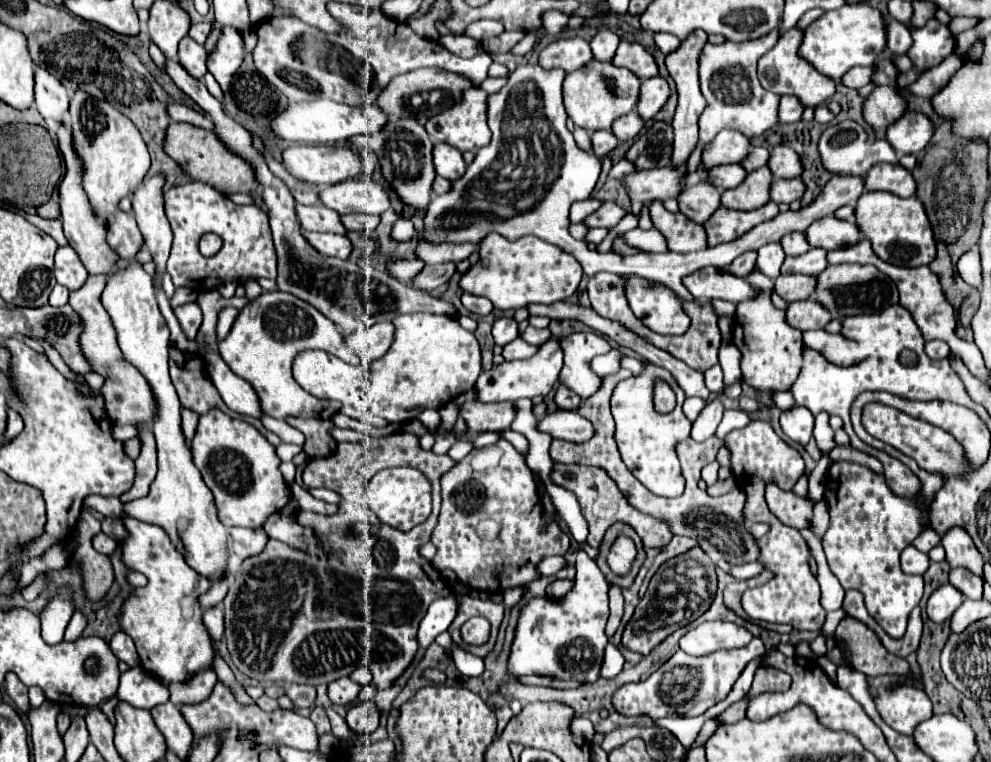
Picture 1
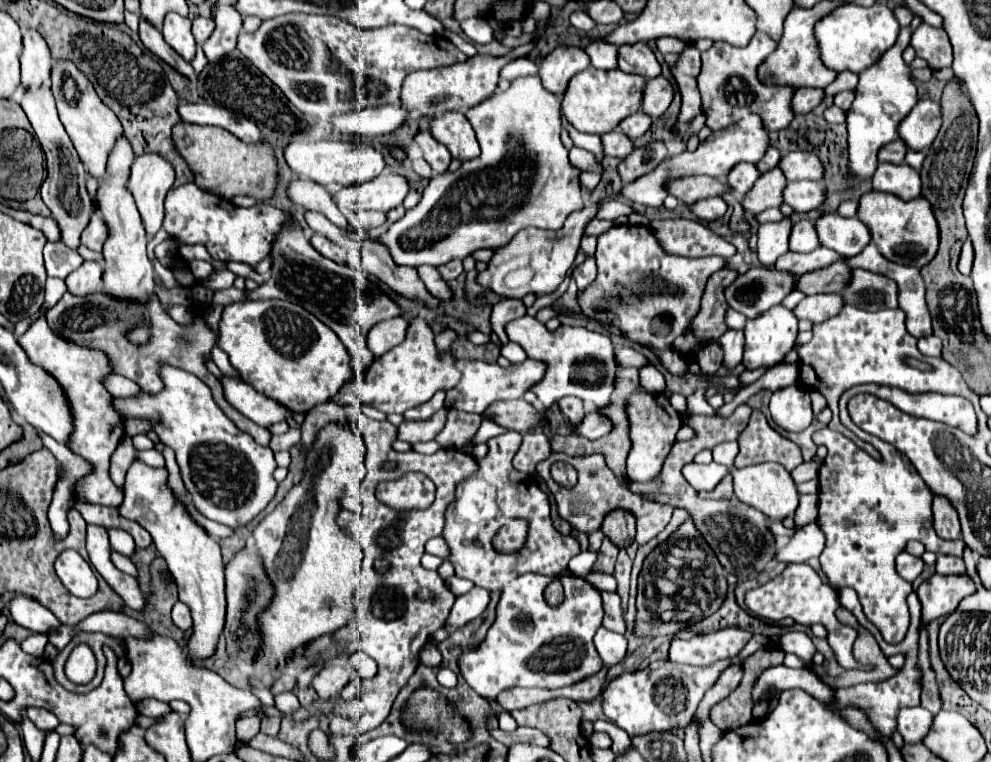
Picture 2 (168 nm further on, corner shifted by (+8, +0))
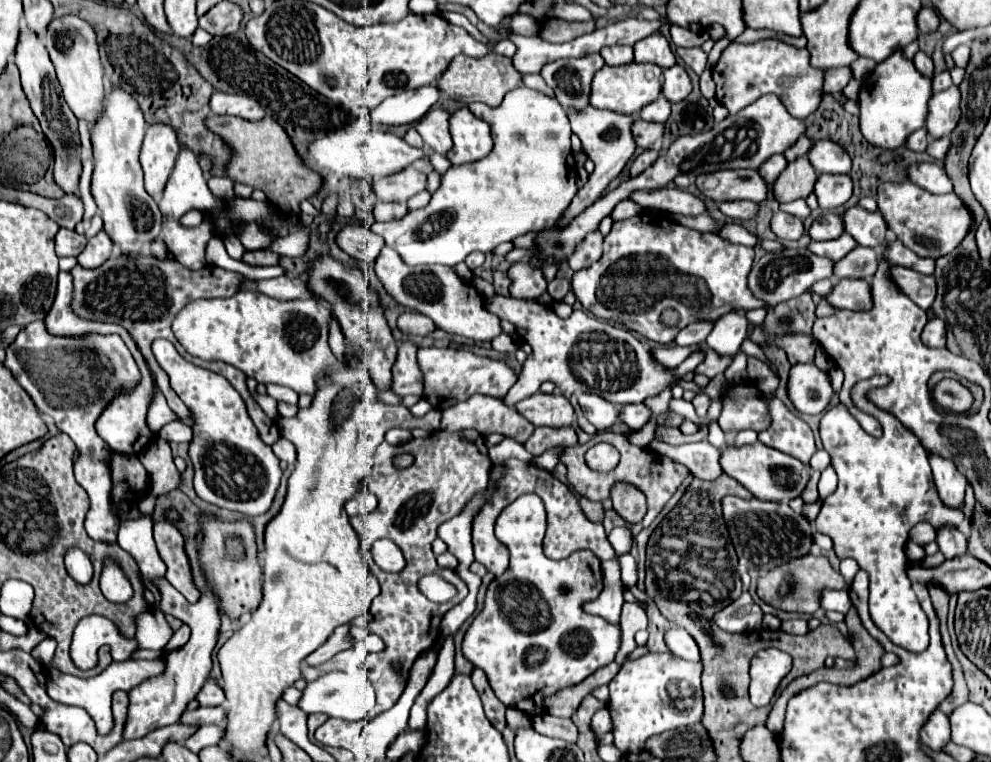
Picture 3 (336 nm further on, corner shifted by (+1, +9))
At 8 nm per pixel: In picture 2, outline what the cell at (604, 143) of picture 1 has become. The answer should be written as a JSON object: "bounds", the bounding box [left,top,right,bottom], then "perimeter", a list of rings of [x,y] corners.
{"bounds":[603,130,635,158],"perimeter":[[[613,130],[609,134],[603,136],[603,144],[605,144],[605,154],[607,156],[617,156],[617,158],[627,158],[635,146],[633,146],[633,140],[627,138],[621,130]]]}

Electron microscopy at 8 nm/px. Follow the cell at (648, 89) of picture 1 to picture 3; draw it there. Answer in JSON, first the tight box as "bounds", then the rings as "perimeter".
{"bounds":[662,65,692,101],"perimeter":[[[674,65],[670,69],[664,71],[664,83],[662,83],[662,95],[670,101],[682,101],[688,97],[688,93],[692,91],[692,83],[690,77],[686,75],[686,71],[680,65]]]}

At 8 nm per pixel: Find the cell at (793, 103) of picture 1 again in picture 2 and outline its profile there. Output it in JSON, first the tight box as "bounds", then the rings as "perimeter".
{"bounds":[793,88,825,114],"perimeter":[[[803,88],[803,90],[797,90],[795,96],[793,96],[793,110],[795,114],[807,114],[811,112],[815,106],[819,106],[825,98],[825,92],[823,90],[811,90],[811,88]]]}

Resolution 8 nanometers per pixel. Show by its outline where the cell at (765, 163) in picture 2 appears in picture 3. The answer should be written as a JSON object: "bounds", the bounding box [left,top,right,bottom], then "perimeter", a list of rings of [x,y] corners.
{"bounds":[784,137,812,161],"perimeter":[[[800,137],[800,139],[790,147],[790,149],[786,149],[786,151],[784,151],[784,157],[786,157],[788,161],[794,161],[794,159],[798,159],[798,157],[806,155],[810,147],[812,147],[812,141],[810,141],[810,139],[806,139],[806,137]]]}

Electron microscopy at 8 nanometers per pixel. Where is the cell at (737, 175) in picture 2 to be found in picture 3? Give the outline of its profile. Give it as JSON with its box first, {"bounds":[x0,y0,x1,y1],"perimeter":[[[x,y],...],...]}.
{"bounds":[756,155,786,185],"perimeter":[[[774,155],[774,157],[770,157],[768,161],[764,161],[756,171],[758,171],[758,175],[760,175],[766,183],[772,185],[784,167],[786,167],[786,159],[784,159],[782,155]]]}

